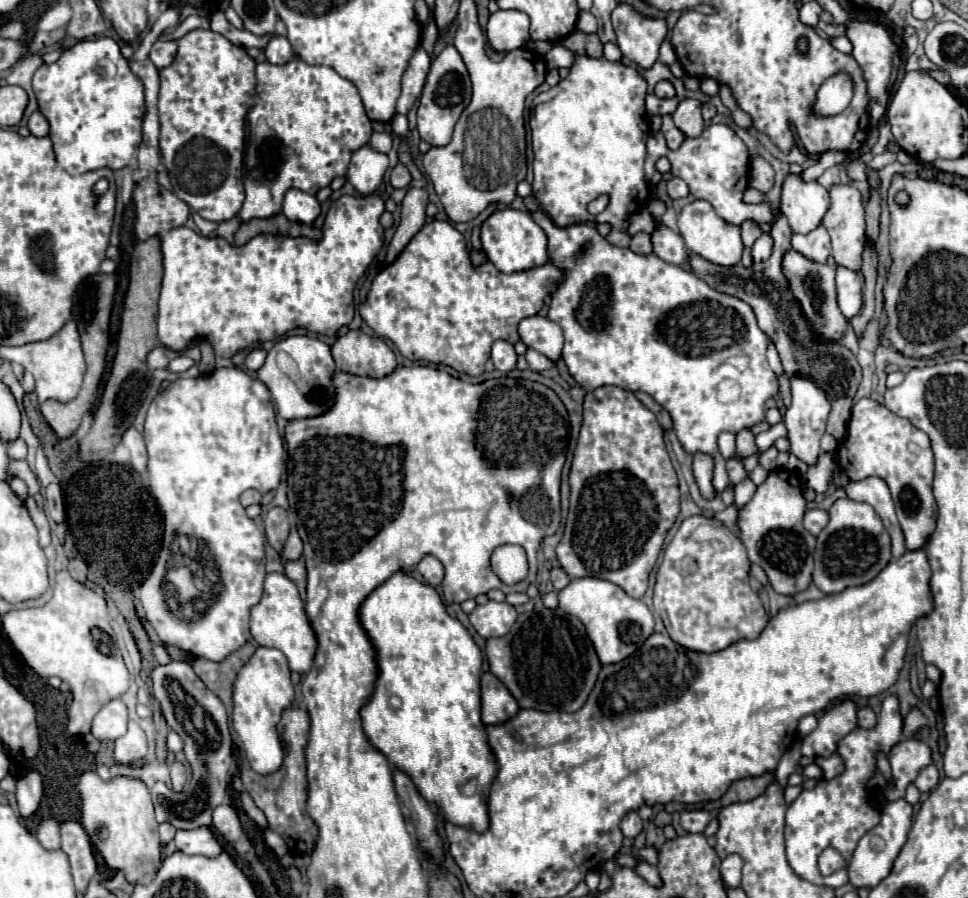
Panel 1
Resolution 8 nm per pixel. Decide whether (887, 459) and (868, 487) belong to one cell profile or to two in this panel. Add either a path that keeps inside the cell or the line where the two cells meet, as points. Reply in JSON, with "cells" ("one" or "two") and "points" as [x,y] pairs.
{"cells":"two","points":[[850,481],[876,476],[887,482],[894,500],[896,515],[904,534],[906,551]]}

